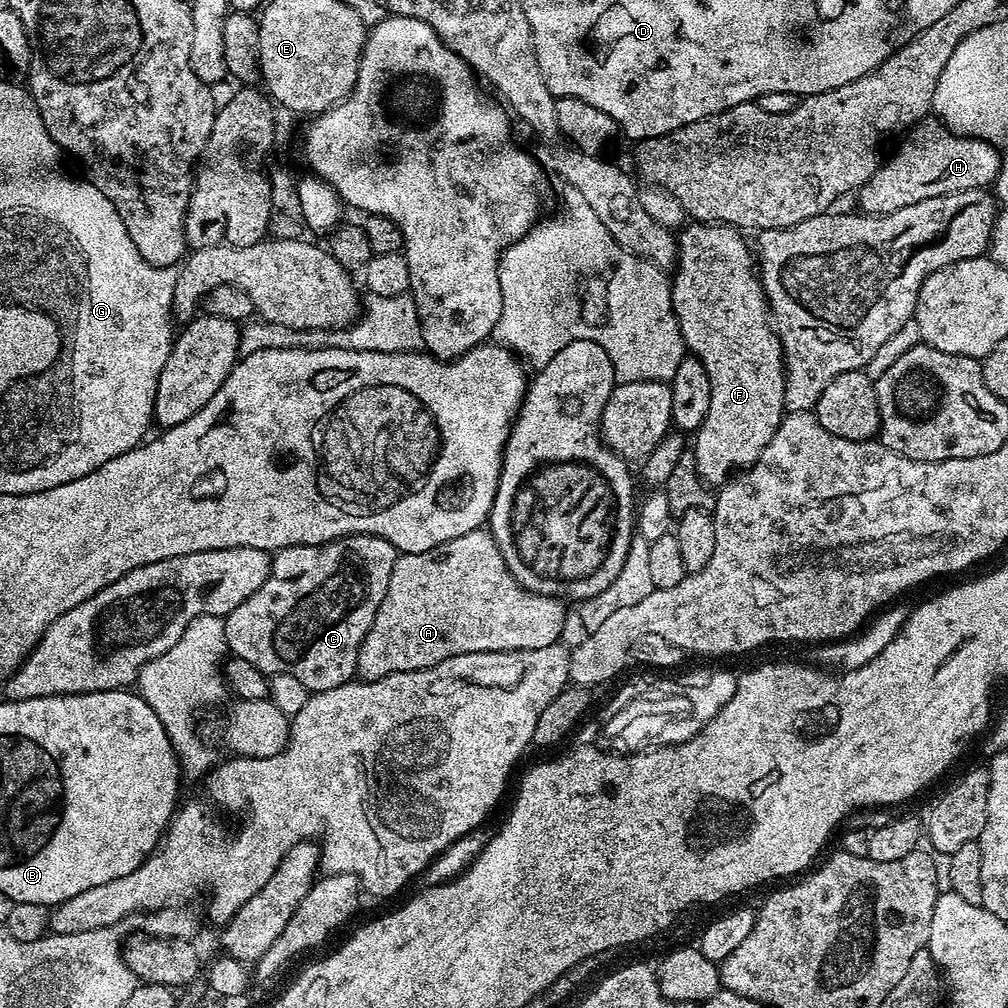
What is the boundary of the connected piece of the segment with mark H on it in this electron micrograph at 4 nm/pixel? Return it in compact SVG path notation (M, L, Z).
M939 118L919 120L904 133L880 169L859 188L859 211L869 216L885 216L902 210L902 206L926 202L926 198L988 188L995 185L1001 161L1001 150L988 140L960 136Z

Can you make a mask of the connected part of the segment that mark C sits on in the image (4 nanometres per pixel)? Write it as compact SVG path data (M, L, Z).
M345 536L329 544L307 544L281 548L272 556L272 572L242 606L223 617L229 653L245 659L269 677L291 674L298 678L309 693L334 690L349 683L356 676L358 650L382 598L386 598L386 586L390 586L390 570L394 570L397 558L394 545L381 536Z

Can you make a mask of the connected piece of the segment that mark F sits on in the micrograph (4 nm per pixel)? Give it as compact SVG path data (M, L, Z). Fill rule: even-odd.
M703 222L685 223L678 236L678 259L674 265L676 277L671 277L672 308L676 311L676 321L684 339L685 349L691 355L697 356L706 366L706 374L710 374L710 414L706 414L706 422L702 422L700 429L694 433L694 451L696 453L696 469L709 486L720 486L726 478L731 477L737 470L747 470L758 462L762 450L774 438L778 426L784 420L786 409L784 406L784 348L780 344L780 333L774 327L772 314L768 306L768 299L764 293L764 284L760 281L758 260L754 255L754 248L744 241L745 233L739 228L732 228L729 224L705 224Z

